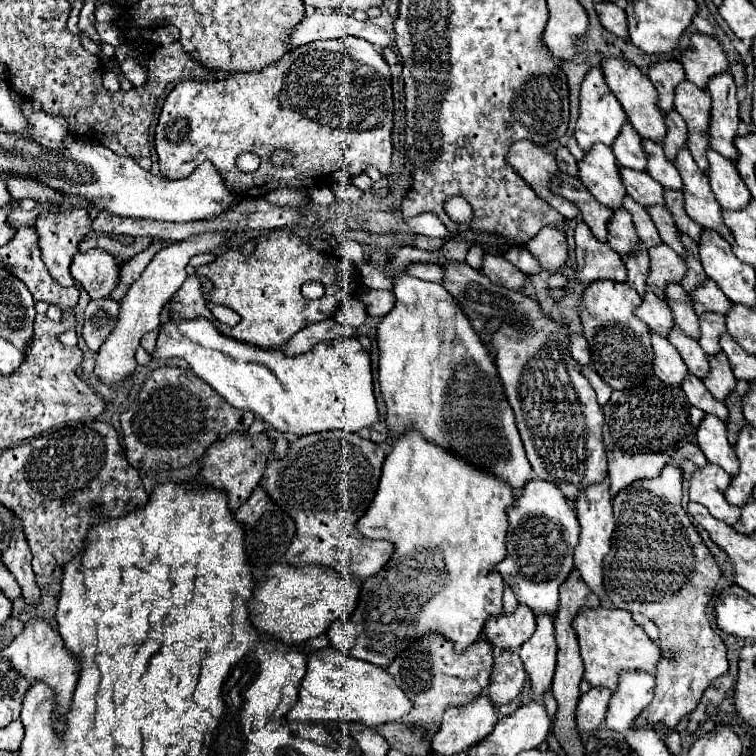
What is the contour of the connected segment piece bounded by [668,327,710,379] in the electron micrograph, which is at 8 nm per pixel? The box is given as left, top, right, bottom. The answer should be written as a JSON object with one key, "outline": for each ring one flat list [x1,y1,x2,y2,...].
{"outline":[[674,327,668,335,668,341,678,349,678,353,682,355,684,363,688,365,688,371,700,379,706,379,708,373,710,373,710,363,708,363,708,357,704,355,702,347,694,341,694,339,688,339,678,327]]}

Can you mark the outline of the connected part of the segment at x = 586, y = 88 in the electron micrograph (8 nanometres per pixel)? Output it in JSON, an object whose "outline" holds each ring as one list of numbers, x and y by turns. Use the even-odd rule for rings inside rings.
{"outline":[[590,69,588,75,584,77,582,91,580,91,580,117,578,117,576,135,574,135,576,141,578,141,578,145,580,145,580,149,584,153,588,153,594,143,612,145,616,141,616,137,620,135,620,129,622,129,622,125,626,121,628,121,626,113,624,113,622,105,618,103,618,99,608,89,602,71,600,69]]}

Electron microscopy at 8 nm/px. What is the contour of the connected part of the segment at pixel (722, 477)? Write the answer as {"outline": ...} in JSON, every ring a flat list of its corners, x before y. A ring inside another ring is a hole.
{"outline":[[708,463,700,467,690,481,690,501,702,503,716,519,734,525,740,519,740,507,732,507,724,497,730,481,730,475,722,467]]}

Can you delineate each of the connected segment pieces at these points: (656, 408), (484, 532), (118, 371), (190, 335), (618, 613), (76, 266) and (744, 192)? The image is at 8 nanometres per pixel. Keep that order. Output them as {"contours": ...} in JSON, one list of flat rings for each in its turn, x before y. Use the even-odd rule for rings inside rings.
{"contours":[[[654,375,648,377,642,387,614,391,604,407,604,447,608,457,610,495,618,495,638,479,658,477,676,453,676,447,694,441,704,415,704,411,688,403,680,387,664,387]],[[410,429,398,435,382,465,378,491,364,517,358,521,362,535,388,539,396,545,396,551,380,573,362,583,354,613,348,619,330,625,330,643,356,659,380,667,388,667,396,653,406,647,406,641,426,633,442,633,456,643,458,651,464,651,480,637,488,615,498,615,502,611,504,579,496,565,506,557,506,509,514,501,514,489,500,477,490,475,456,453,424,439,420,431]],[[208,233,208,235,200,235,196,239,172,243,170,247,166,247,154,255,154,259,148,263,144,273,132,283,126,297,120,301,120,323,108,335,108,339,104,341,104,345,98,351,94,373,106,387,120,389,122,381,134,373,134,369,136,369,136,357,134,355,136,355,136,349,140,345,140,339,148,331,154,331,160,327,160,311,162,311,164,303,170,301,170,297,184,283,184,279,186,279,184,267,188,265,190,257,194,257,198,253,214,251,216,245,222,245,224,239,228,239,228,237,230,237,230,233]],[[194,317,182,319,178,323,164,323,158,329,158,343,156,343,156,359,180,357,186,359,190,369,206,381,220,397,224,397,232,407,248,409,262,421,270,423,280,433,294,433,294,435,308,435,320,431,360,431,362,427,372,427,378,421,378,405,374,397,374,383,372,383,372,363,370,355,362,349,356,337,342,337,334,341,320,341,310,351,302,355,288,357,280,347,278,349,264,349,254,347,252,343,244,343,222,335,216,325,208,319]],[[598,607,584,609,574,619,574,629,580,643,580,655,586,665,584,679,592,687,608,687,612,693,618,689,618,679,626,671,648,671,656,673,658,663,662,661,662,649,652,641,642,627,632,621,632,615,624,609]],[[100,247,88,249,86,253,76,253,70,265,70,273,76,283,90,295,90,299,108,297,120,279,120,269,116,259]],[[712,149,708,151,708,161,710,161,708,179,722,209,740,211,748,207,748,201,752,199,752,195,744,185,736,165]]]}

